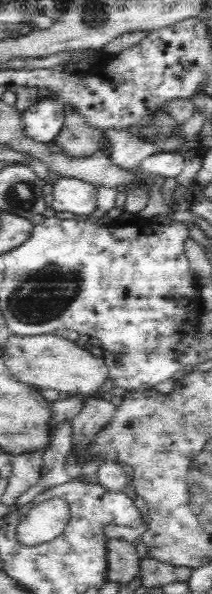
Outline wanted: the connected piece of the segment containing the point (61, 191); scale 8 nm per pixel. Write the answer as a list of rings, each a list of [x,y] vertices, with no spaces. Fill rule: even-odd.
[[[61,177],[49,186],[53,201],[51,211],[90,214],[97,209],[97,189],[77,178]]]

